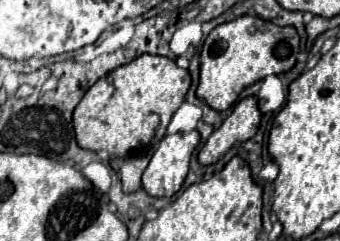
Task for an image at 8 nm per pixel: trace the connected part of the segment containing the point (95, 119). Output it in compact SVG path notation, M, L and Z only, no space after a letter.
M142 54L142 56L134 58L128 64L114 68L104 78L100 78L96 84L92 84L88 88L88 92L84 94L84 98L80 100L80 104L74 108L72 124L74 124L74 134L76 134L78 146L82 150L92 150L92 152L106 150L108 154L112 154L116 158L126 156L128 152L132 152L136 148L148 146L150 140L156 134L156 128L164 120L170 120L172 114L178 110L178 106L182 104L188 88L190 88L190 74L188 74L188 70L178 68L174 60L164 58L164 56Z

